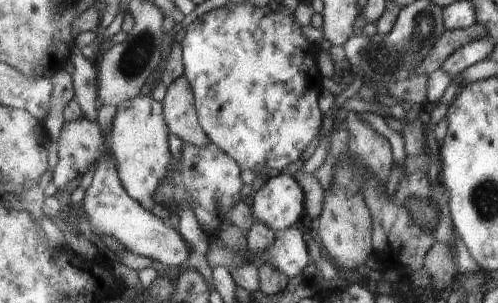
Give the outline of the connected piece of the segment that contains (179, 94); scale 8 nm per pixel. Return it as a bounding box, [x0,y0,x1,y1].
[165,76,212,147]

